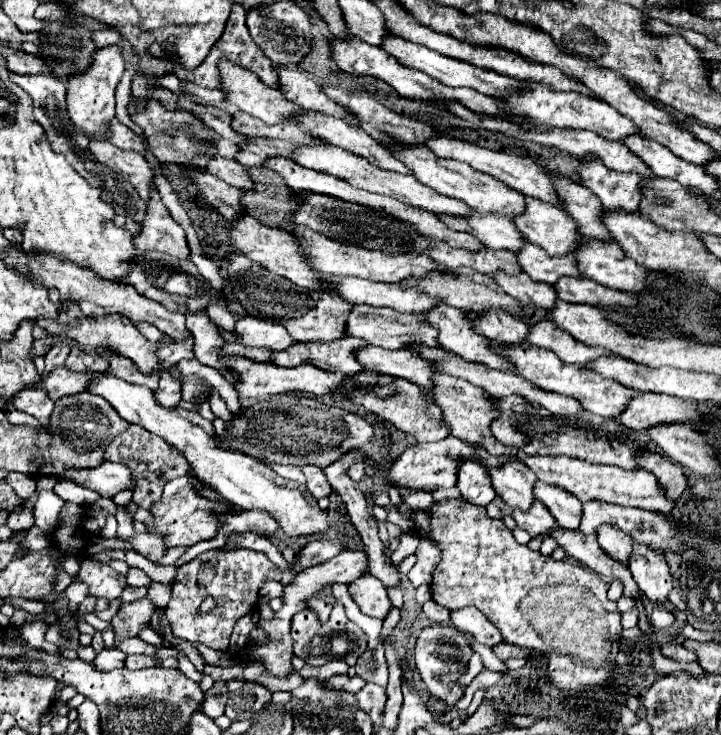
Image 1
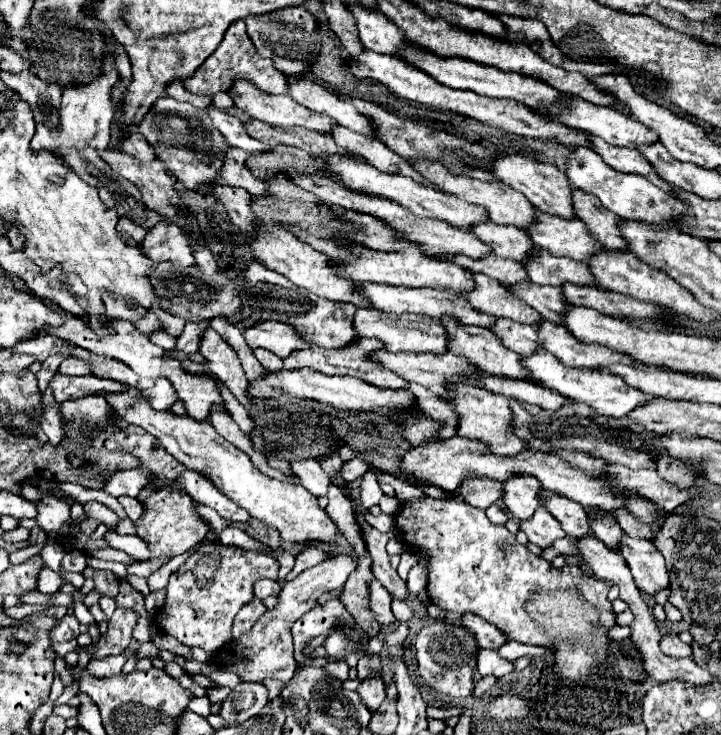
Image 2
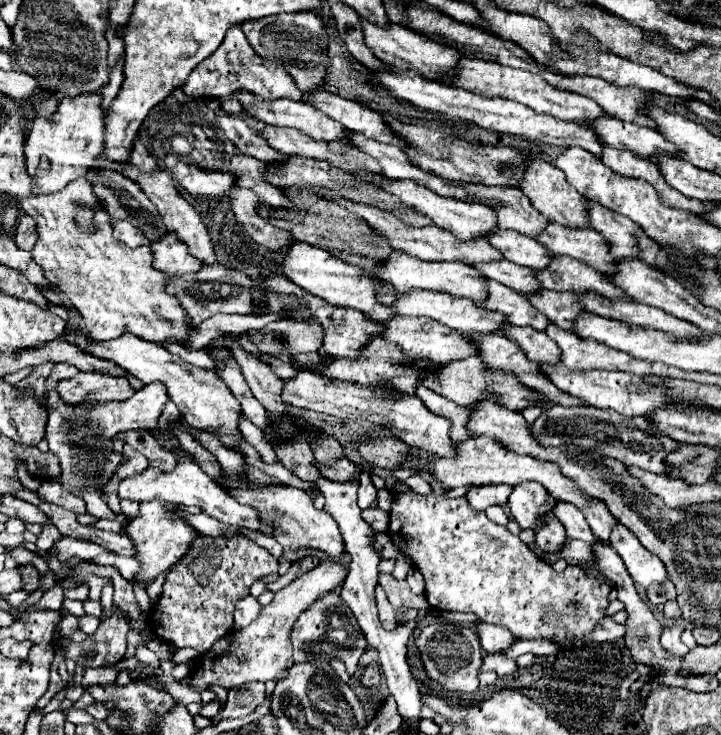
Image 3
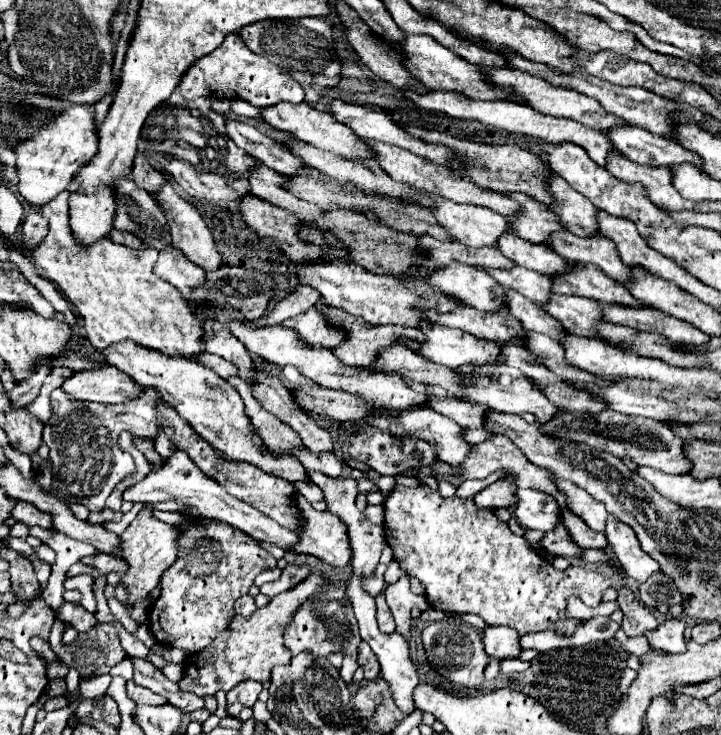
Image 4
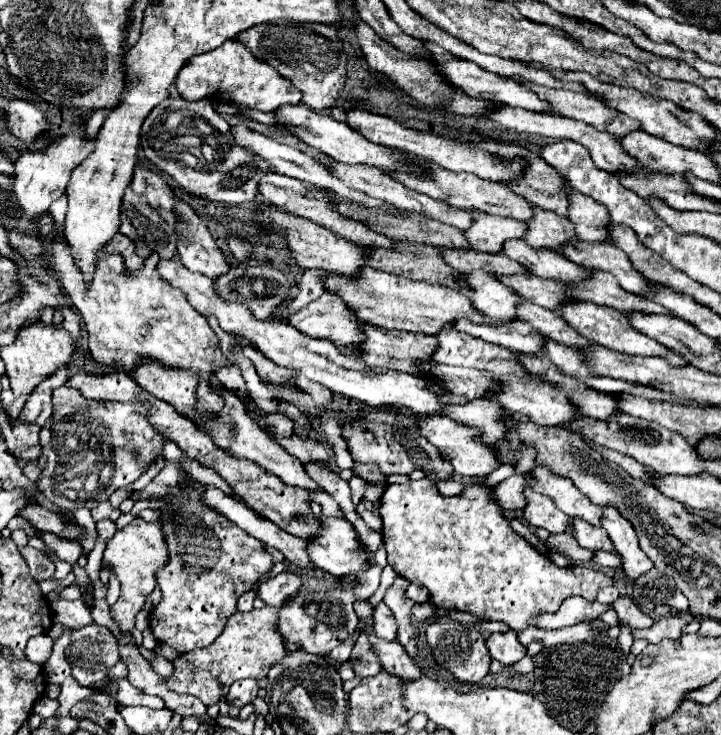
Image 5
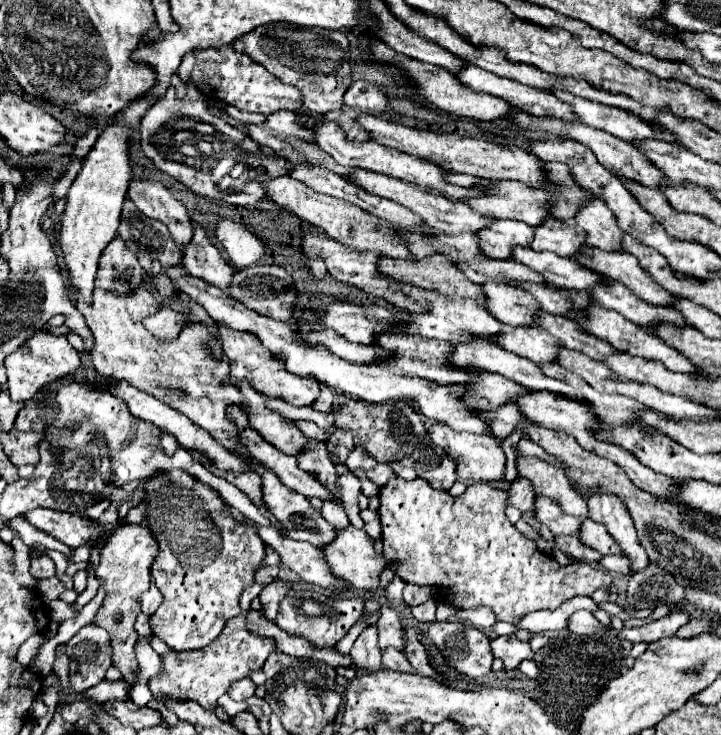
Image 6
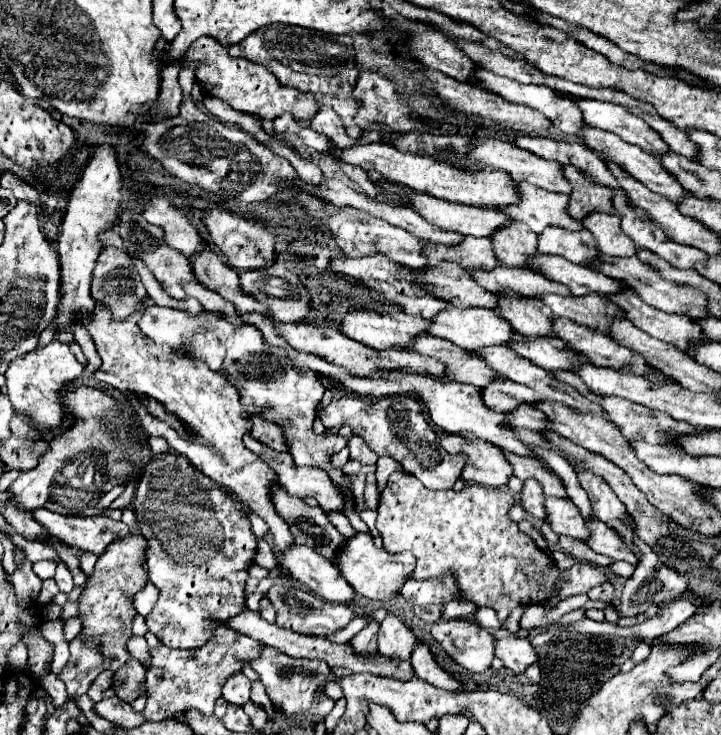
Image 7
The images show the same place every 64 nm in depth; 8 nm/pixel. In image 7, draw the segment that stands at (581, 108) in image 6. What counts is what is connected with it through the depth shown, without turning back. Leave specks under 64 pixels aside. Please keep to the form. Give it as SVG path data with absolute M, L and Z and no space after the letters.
M574 96L568 98L572 98L572 102L578 104L578 108L584 112L584 122L588 126L614 132L628 144L636 144L648 154L662 154L668 150L668 144L660 138L660 134L626 108L600 100L586 100Z

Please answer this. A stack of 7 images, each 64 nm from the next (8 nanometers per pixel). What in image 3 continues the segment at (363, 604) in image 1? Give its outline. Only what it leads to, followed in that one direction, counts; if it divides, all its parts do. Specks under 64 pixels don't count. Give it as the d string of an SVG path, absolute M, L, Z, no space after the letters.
M380 584L376 586L376 604L378 604L378 618L380 618L382 626L386 630L394 630L396 628L394 610L392 610L392 604L388 604L388 598L384 596L384 588L380 588Z

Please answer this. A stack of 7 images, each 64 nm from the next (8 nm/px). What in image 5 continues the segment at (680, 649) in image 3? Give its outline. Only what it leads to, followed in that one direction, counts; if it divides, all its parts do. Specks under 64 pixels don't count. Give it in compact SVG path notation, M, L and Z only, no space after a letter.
M664 616L648 630L634 630L632 636L646 638L650 644L660 644L660 640L672 640L676 644L676 640L680 640L680 636L682 636L684 626L686 626L686 618Z

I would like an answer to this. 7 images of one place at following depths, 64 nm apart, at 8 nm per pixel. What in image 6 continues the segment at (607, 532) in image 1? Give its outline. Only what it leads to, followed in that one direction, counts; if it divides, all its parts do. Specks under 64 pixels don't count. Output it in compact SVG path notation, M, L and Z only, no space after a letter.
M516 458L516 466L518 474L532 482L536 494L556 500L556 504L560 504L560 508L564 508L564 512L568 512L570 516L590 518L586 498L582 498L570 486L570 480L560 468L540 458Z

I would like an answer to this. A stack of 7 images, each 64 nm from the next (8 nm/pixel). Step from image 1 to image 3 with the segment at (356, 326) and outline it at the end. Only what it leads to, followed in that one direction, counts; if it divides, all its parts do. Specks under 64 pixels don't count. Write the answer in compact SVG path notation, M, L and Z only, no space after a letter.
M396 316L394 320L388 320L388 324L384 324L384 332L380 332L380 338L400 346L402 352L408 352L408 356L416 360L430 358L434 364L446 364L450 360L460 360L476 354L476 348L472 346L470 336L466 336L464 332L452 330L426 316Z

